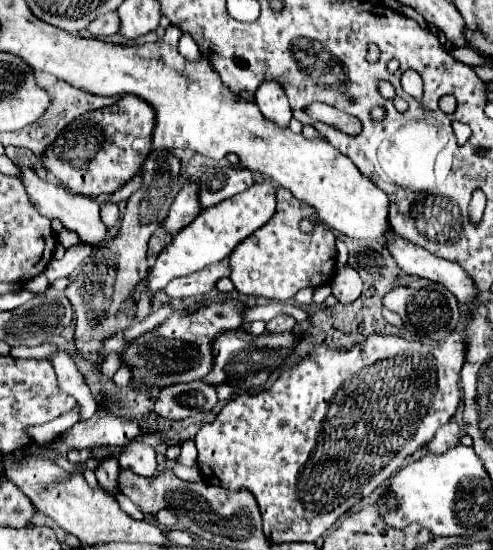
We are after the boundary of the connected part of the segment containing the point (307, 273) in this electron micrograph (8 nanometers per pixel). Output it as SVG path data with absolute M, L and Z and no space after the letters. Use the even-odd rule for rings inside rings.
M278 188L278 204L276 214L270 224L258 228L258 232L250 234L234 254L228 258L232 268L232 280L238 292L246 296L262 296L276 300L290 300L302 288L318 288L332 282L336 268L336 240L334 234L318 222L318 214L310 204L294 198L286 188ZM310 220L314 224L314 232L306 234L300 230L300 222Z

